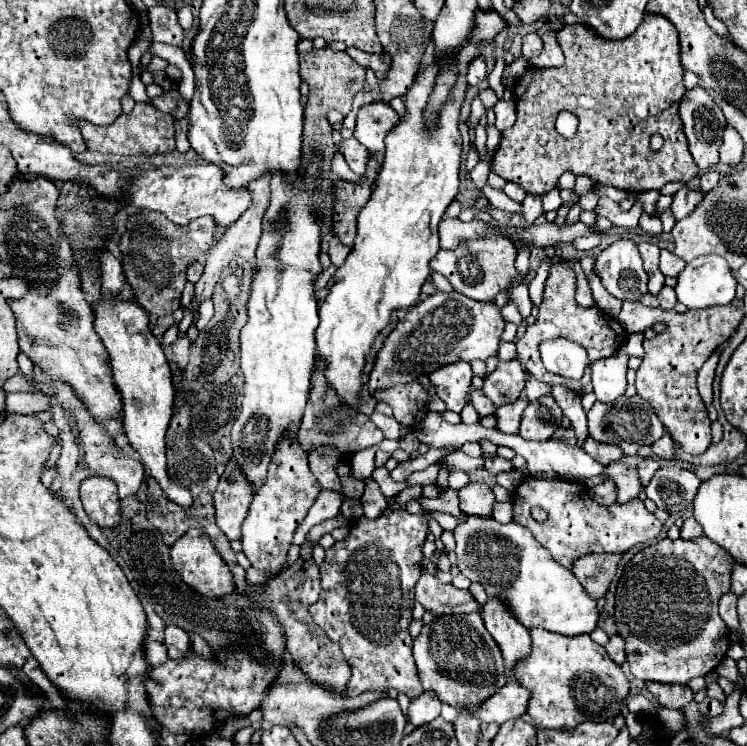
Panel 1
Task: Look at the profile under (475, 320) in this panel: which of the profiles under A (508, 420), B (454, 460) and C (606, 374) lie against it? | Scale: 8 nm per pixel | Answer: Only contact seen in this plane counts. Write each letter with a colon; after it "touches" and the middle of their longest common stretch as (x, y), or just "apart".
A: apart
B: apart
C: apart

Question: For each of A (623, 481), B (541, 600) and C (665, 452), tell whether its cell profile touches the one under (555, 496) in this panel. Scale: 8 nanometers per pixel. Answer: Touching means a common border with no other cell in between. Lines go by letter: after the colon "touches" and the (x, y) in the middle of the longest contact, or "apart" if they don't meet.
A: touches (627, 501)
B: touches (541, 545)
C: apart

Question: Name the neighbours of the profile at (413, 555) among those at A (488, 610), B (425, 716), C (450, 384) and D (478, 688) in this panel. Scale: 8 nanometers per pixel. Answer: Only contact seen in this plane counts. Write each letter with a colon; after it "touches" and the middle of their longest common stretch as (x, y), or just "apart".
A: apart
B: touches (418, 696)
C: apart
D: touches (416, 666)

